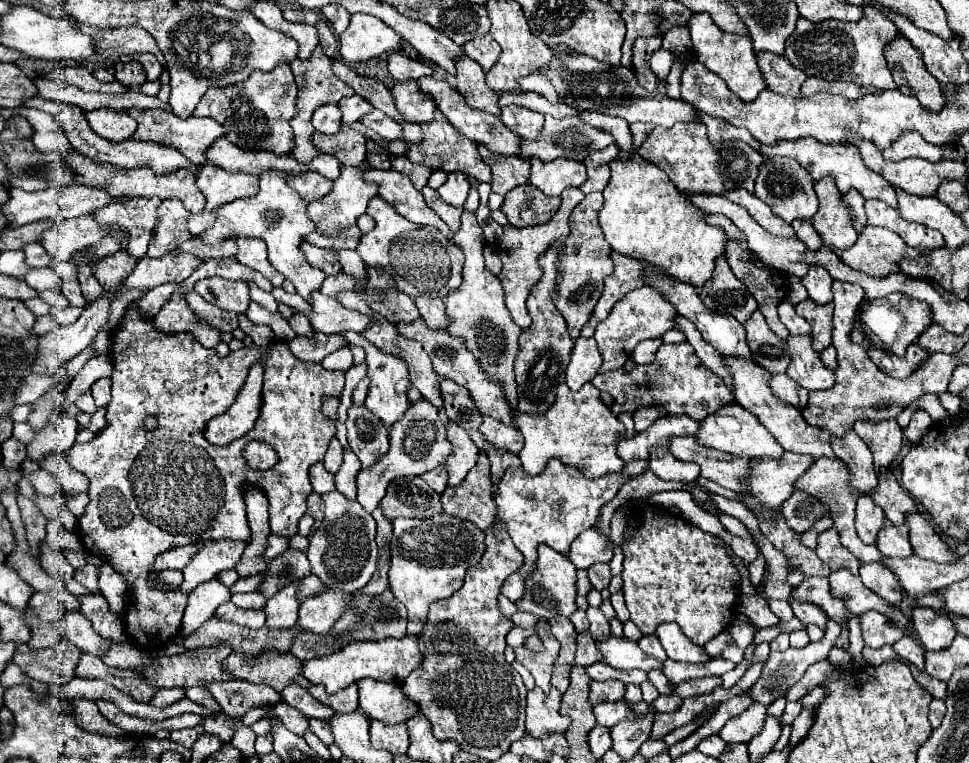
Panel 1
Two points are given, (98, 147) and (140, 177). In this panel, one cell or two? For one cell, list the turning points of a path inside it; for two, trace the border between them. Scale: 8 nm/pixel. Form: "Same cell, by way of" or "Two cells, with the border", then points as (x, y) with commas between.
Two cells, with the border (80, 154), (92, 158), (95, 162), (111, 165), (113, 168), (135, 169), (145, 167), (151, 168), (153, 172), (156, 172), (156, 175), (160, 175)

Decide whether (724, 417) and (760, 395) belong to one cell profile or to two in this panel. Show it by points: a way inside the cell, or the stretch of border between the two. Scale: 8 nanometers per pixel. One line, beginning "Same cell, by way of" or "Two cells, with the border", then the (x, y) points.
Two cells, with the border (734, 401), (745, 408), (745, 410), (751, 412), (751, 414), (754, 414), (757, 420), (769, 430), (773, 438), (784, 448), (784, 451)

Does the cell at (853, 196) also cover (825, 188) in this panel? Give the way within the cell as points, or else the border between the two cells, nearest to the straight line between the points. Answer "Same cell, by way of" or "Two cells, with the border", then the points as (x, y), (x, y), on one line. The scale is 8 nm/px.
Two cells, with the border (844, 193), (844, 203), (848, 204), (856, 231), (859, 231), (860, 233)

